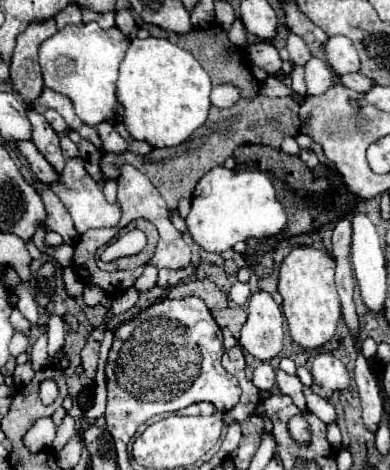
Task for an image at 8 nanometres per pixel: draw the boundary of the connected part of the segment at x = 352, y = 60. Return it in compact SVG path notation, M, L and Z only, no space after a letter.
M332 36L322 46L328 62L334 66L336 72L348 74L360 70L360 58L356 54L354 44L346 36Z

